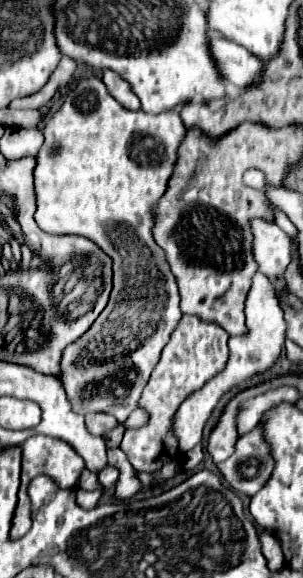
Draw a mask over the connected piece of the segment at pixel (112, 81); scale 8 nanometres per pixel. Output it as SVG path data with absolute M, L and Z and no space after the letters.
M106 69L102 81L104 81L104 85L108 87L110 95L112 95L122 107L126 107L126 109L138 109L138 107L140 107L140 101L138 101L138 97L136 97L136 93L132 91L130 83L124 81L118 73Z

